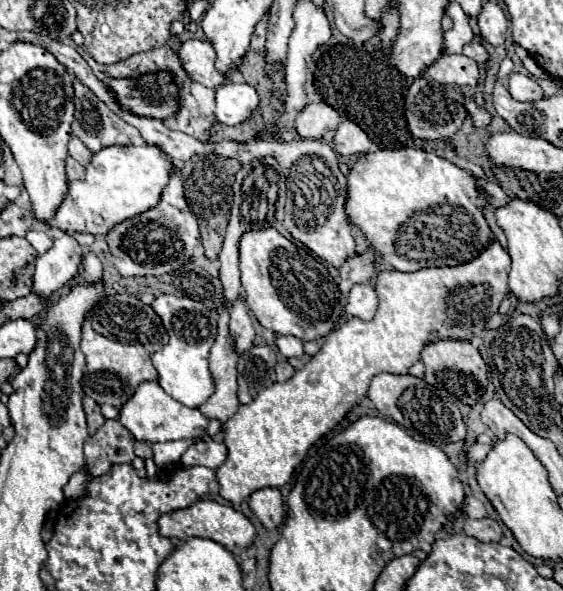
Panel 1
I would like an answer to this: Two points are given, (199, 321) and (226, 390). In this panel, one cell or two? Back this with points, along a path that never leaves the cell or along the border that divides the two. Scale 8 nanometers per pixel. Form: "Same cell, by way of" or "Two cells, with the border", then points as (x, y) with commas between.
Two cells, with the border (200, 408), (215, 391), (215, 383), (209, 368), (210, 349), (217, 335), (218, 316), (215, 309)

